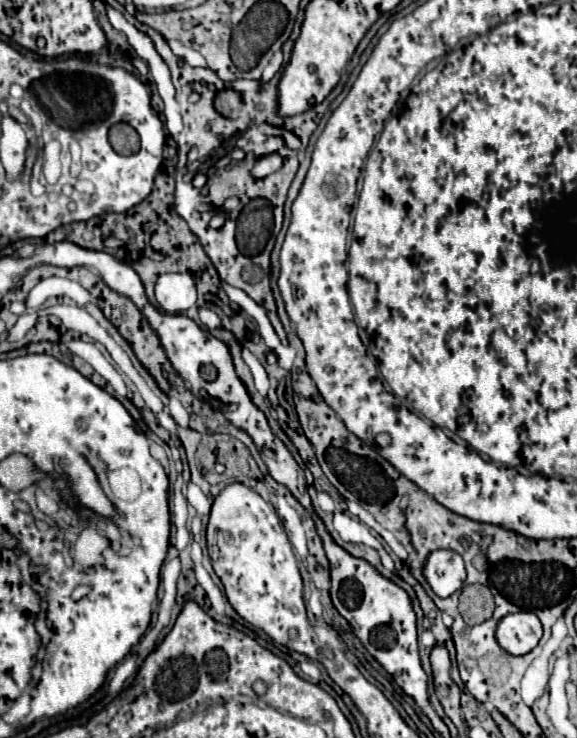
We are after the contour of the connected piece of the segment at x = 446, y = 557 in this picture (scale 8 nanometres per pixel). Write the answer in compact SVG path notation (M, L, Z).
M435 550L427 556L423 576L439 598L449 598L463 588L467 572L459 554L453 550Z

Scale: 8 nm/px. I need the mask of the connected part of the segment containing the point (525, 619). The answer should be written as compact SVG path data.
M533 612L507 614L497 622L495 640L513 656L529 654L541 640L543 628Z

